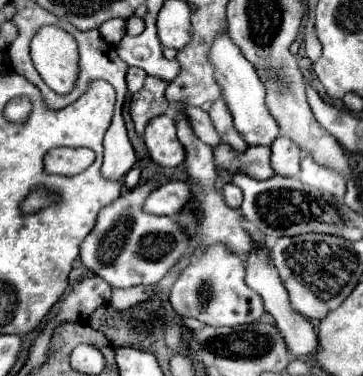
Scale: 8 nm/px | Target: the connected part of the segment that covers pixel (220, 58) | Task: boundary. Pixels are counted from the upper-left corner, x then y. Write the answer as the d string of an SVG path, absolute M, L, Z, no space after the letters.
M225 30L217 32L217 36L211 44L211 50L209 50L209 62L213 66L215 80L219 82L223 100L227 102L227 106L231 110L235 130L243 136L243 140L247 142L248 146L271 146L273 140L279 136L279 128L265 106L265 86L261 84L251 62L241 54L241 50L233 44L233 40L229 38L229 34Z

